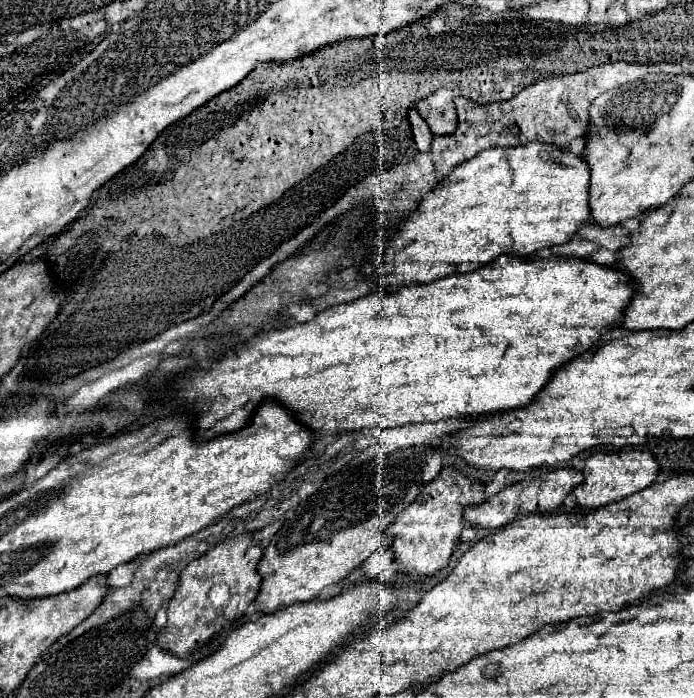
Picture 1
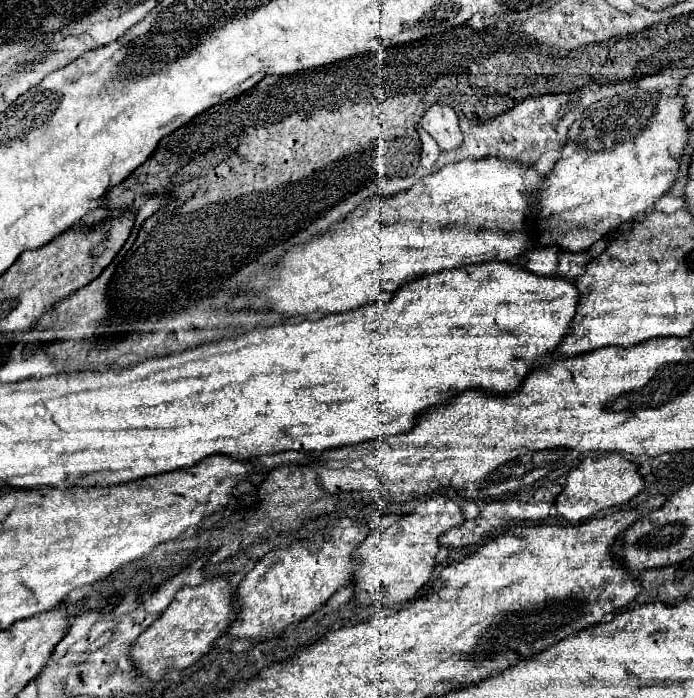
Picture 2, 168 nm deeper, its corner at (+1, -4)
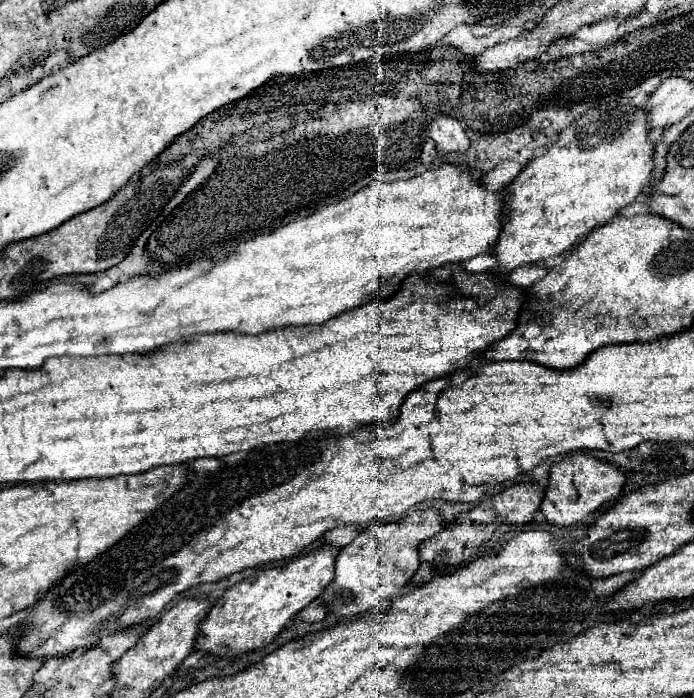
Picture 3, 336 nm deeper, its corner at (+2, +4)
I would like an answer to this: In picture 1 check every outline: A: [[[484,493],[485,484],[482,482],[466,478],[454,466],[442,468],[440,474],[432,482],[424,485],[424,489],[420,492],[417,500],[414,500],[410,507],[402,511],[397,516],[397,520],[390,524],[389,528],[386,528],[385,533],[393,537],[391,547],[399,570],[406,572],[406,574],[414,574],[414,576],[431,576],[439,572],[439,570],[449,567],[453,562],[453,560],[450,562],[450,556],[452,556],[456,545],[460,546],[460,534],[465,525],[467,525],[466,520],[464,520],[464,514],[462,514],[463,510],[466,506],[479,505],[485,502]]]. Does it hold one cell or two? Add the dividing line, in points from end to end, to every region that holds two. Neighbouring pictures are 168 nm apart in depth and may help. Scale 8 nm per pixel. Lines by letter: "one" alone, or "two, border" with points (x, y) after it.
A: one

